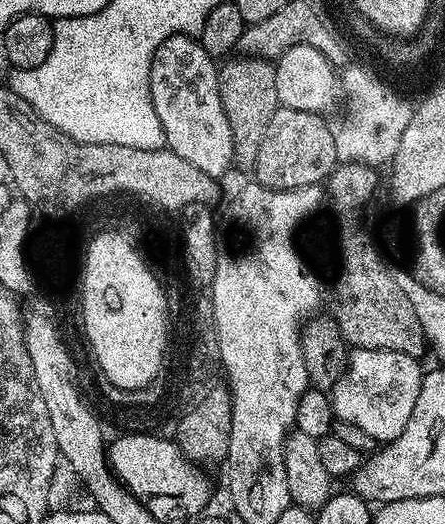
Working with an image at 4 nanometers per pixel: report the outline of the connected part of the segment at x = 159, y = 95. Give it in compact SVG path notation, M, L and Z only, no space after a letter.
M175 34L166 38L155 54L155 64L152 67L152 98L167 132L166 145L219 180L230 168L231 162L233 166L236 161L237 147L231 121L223 108L223 95L219 91L221 70L218 65L215 67L215 62L216 59L203 47L198 37Z

